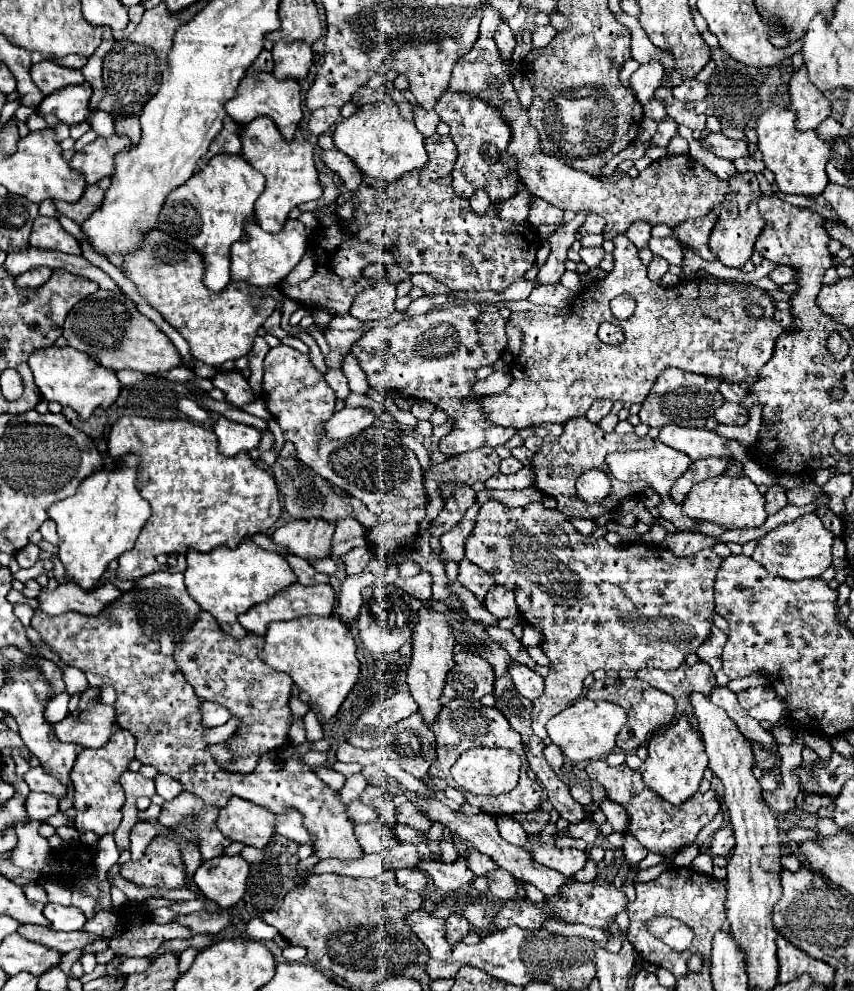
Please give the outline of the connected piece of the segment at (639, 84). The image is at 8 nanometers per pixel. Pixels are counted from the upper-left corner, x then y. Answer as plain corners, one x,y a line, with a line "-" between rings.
649,62
649,64
641,64
629,78
631,82
631,90
633,94
637,96
637,100
645,106
653,100
655,96
655,90
659,88
661,84
661,78
663,78
665,70
659,62

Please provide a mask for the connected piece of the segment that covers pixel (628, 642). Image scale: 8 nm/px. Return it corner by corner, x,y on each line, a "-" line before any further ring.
489,500
481,506
481,518
477,518
473,532
469,534
467,542
465,542
465,556
477,564
481,570
485,570
497,584
513,590
517,594
517,608
519,614
523,616
523,620
535,628
539,628
545,636
541,648
545,652
545,656
551,660
551,668
549,668
549,676
545,678
545,690
543,696
533,700
533,710
531,710
531,718
533,718
533,732
543,740
547,738
547,730
545,724
549,722
549,718
553,718
555,714
559,714
561,710
565,710
567,706
571,706
581,690
583,690
583,680
603,668
603,670
641,670
641,668
661,668
661,670
675,670
685,662
685,656
695,652
703,640
707,640
711,636
711,624
713,624
713,616
715,616
715,598
713,598
713,584
715,584
715,574
719,572
719,566
723,562
721,556
717,556
713,552
713,548
695,552
691,556
675,556
671,550
663,548
663,546
647,546
641,542
633,542
633,544
621,544
621,546
611,546
605,538
595,538
595,536
583,536
581,532
577,532
577,528
569,522
569,516
565,516
563,512
559,512
557,508
549,510
543,506
543,502
531,502
527,506
519,506
519,508
507,508
505,504
497,502
497,500

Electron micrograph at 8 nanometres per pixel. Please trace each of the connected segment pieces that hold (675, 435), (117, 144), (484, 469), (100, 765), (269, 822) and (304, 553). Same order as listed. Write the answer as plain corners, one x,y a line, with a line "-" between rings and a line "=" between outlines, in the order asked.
663,426
659,440
675,450
685,452
691,460
701,460
709,456
731,456
737,462
751,458
737,440
729,440
707,428
679,428
=
113,134
109,138
97,138
95,142
87,144
81,152
75,152
71,158
71,168
79,170
85,176
85,182
99,182
105,176
111,176
115,170
115,154
127,150
131,140
127,136
=
479,448
467,454
457,454
443,464
431,464
431,468
425,472
425,488
429,492
427,518
435,520
439,516
439,510
443,508
439,490
441,484
473,486
477,482
485,482
499,472
499,462
501,458
495,454
493,448
=
120,728
103,748
81,750
77,754
75,766
71,770
71,780
75,784
73,806
77,810
75,828
79,832
91,830
91,832
103,836
103,834
111,834
117,830
117,826
121,822
121,806
125,802
125,792
123,792
119,778
129,768
129,762
135,758
136,742
136,738
131,732
=
235,796
219,810
217,828
231,840
265,848
275,834
275,814
265,806
255,806
253,802
=
319,518
291,520
289,524
277,528
271,540
281,548
285,548
285,554
299,556
309,564
313,564
329,556
333,532
335,526

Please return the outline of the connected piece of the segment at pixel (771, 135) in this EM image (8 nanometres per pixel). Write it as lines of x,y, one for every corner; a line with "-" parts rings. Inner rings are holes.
771,106
757,120
759,150
763,154
765,166
775,174
775,184
785,194
821,194
827,186
825,164
831,158
831,142
821,140
815,130
797,130
795,112
783,106

